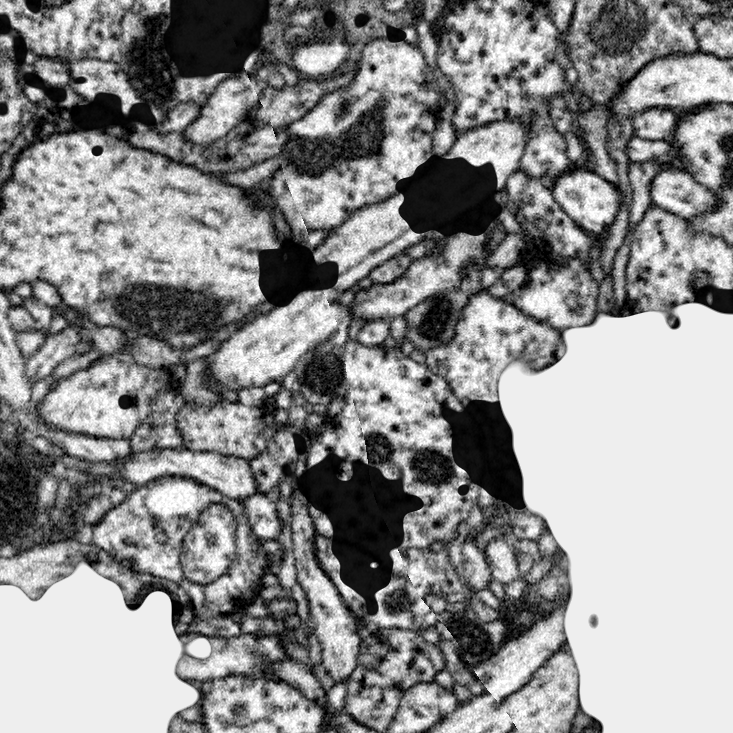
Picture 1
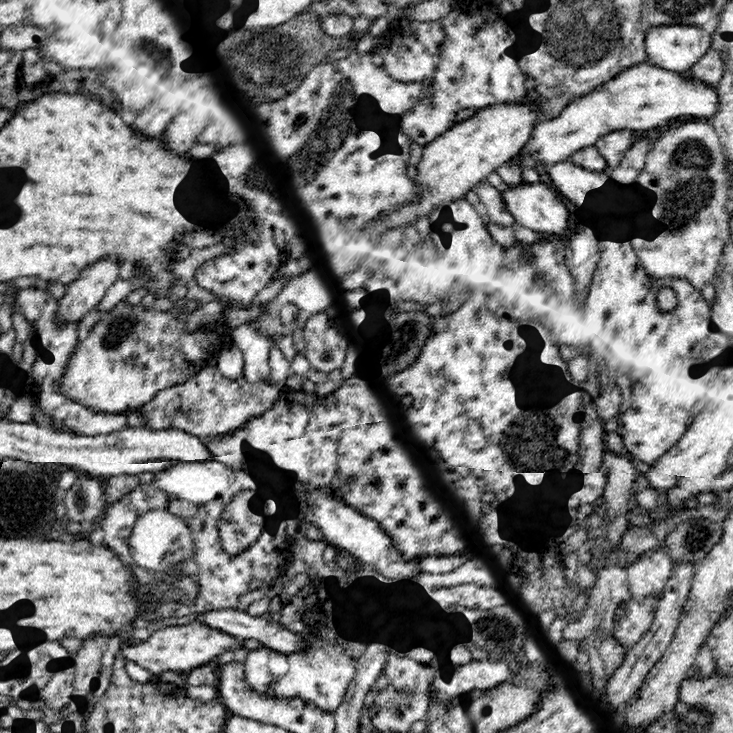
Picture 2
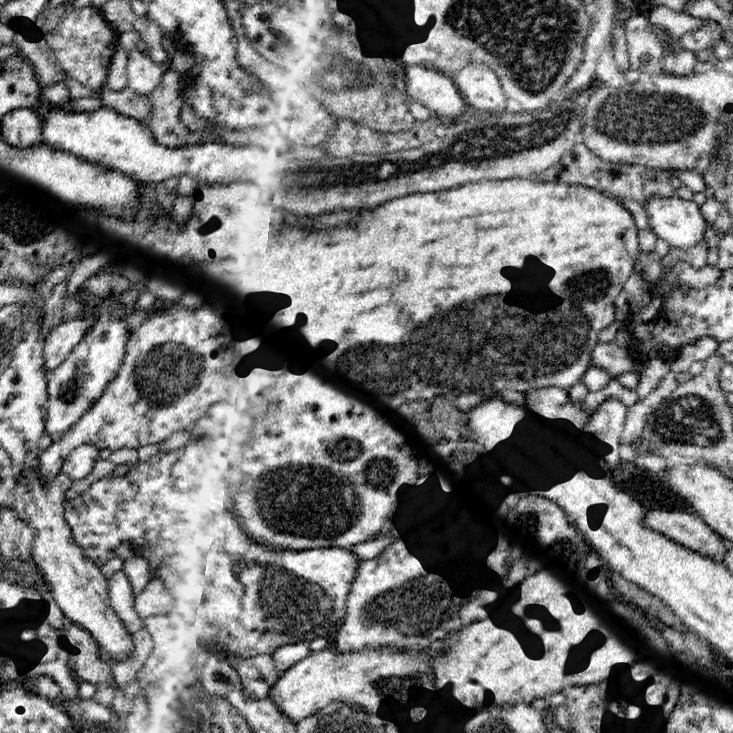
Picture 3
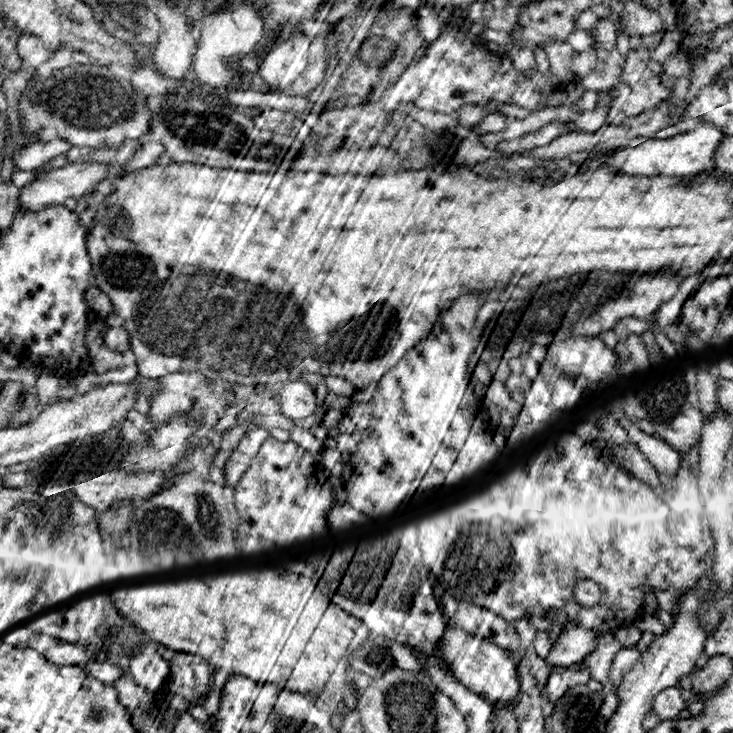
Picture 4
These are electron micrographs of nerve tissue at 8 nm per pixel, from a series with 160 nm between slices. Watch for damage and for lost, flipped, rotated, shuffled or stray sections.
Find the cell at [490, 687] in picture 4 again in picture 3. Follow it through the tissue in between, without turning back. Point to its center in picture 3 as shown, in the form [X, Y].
[383, 681]

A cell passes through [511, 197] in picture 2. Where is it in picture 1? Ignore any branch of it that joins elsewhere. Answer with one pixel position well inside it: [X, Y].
[590, 200]

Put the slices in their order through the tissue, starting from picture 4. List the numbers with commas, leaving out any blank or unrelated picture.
4, 3, 1, 2

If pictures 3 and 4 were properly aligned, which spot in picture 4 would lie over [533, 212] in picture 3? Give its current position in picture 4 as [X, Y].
[166, 194]

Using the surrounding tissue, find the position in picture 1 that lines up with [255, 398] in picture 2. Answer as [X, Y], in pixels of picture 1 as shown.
[253, 417]

